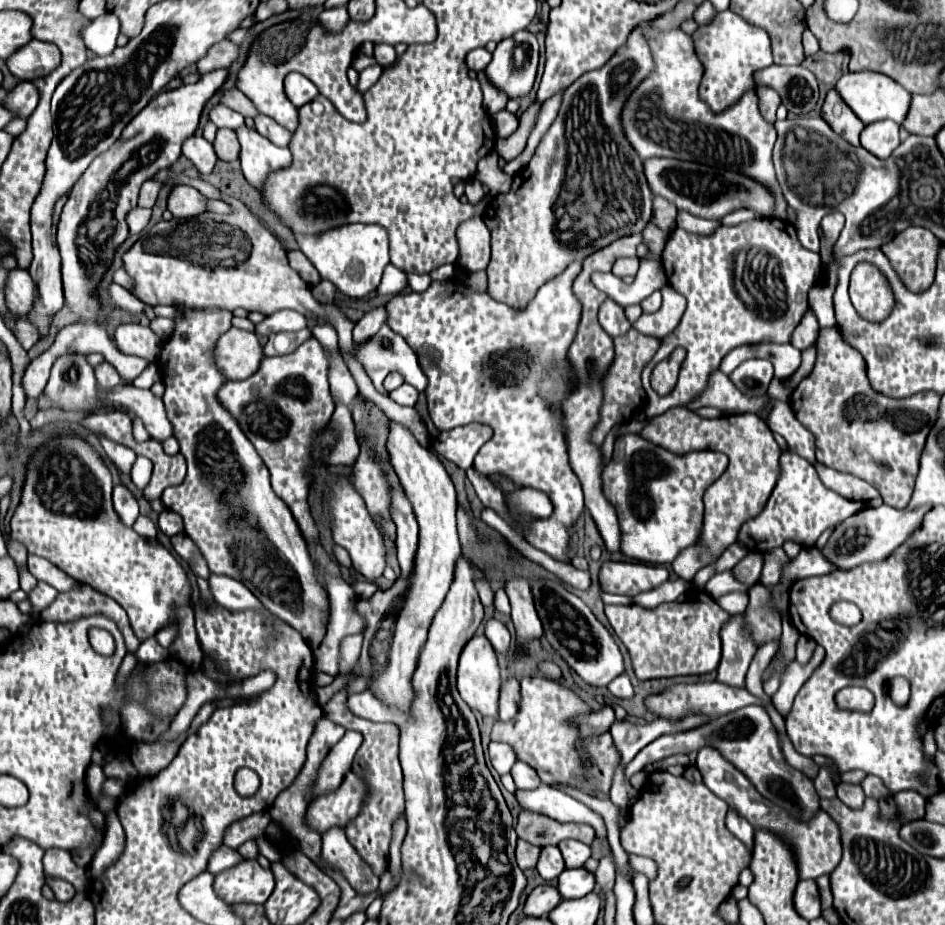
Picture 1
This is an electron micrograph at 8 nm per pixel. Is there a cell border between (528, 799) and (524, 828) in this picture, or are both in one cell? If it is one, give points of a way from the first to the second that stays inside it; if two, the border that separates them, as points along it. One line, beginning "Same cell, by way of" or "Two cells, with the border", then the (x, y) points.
Two cells, with the border (523, 809), (532, 810), (532, 812), (538, 812), (538, 814), (545, 814), (547, 817), (555, 818), (558, 822), (582, 823), (593, 826), (594, 828)

